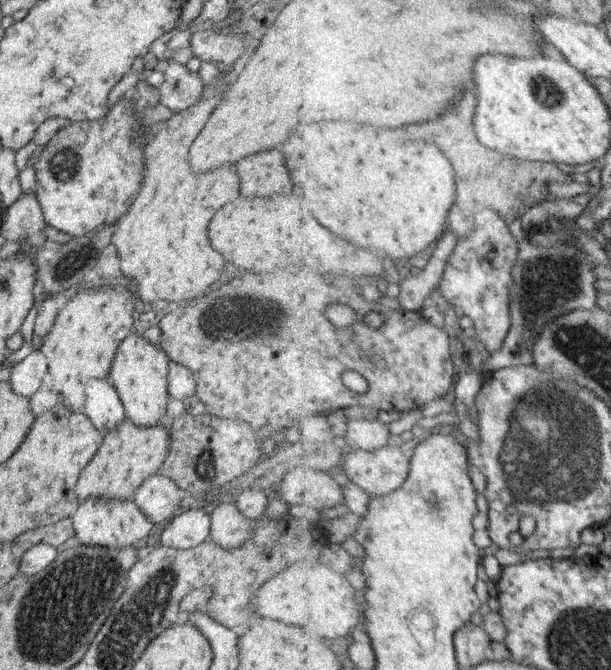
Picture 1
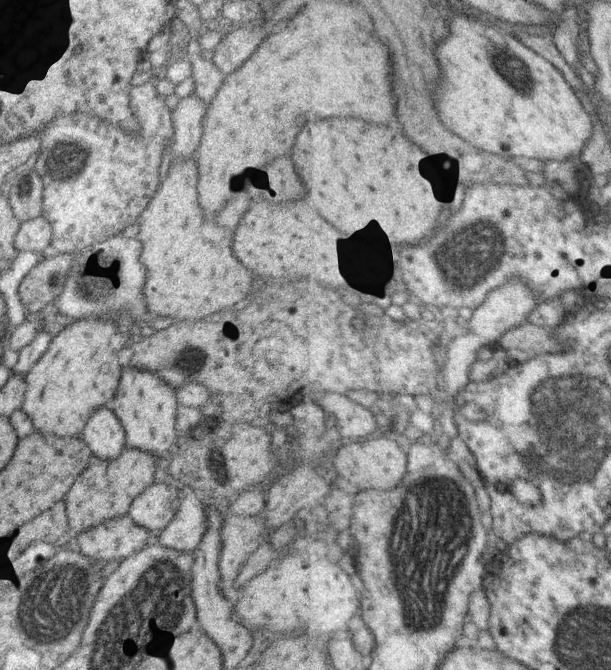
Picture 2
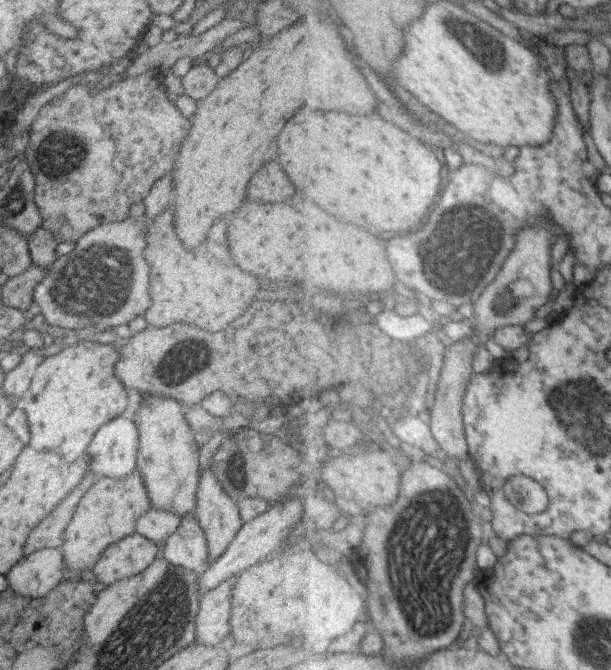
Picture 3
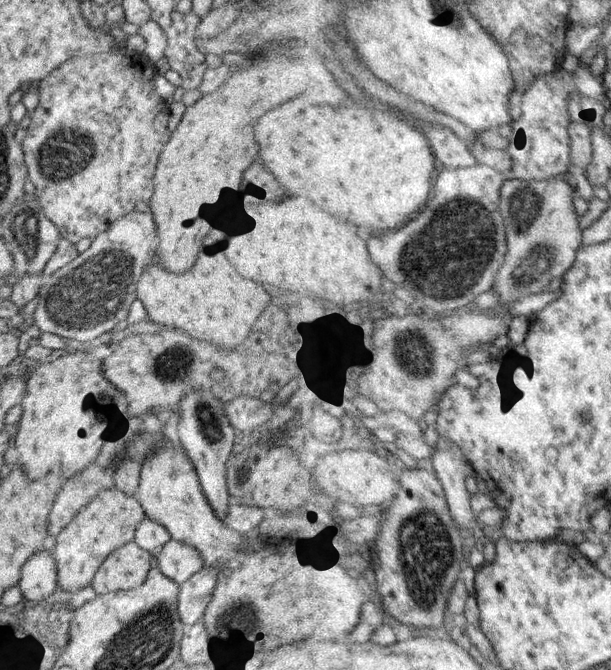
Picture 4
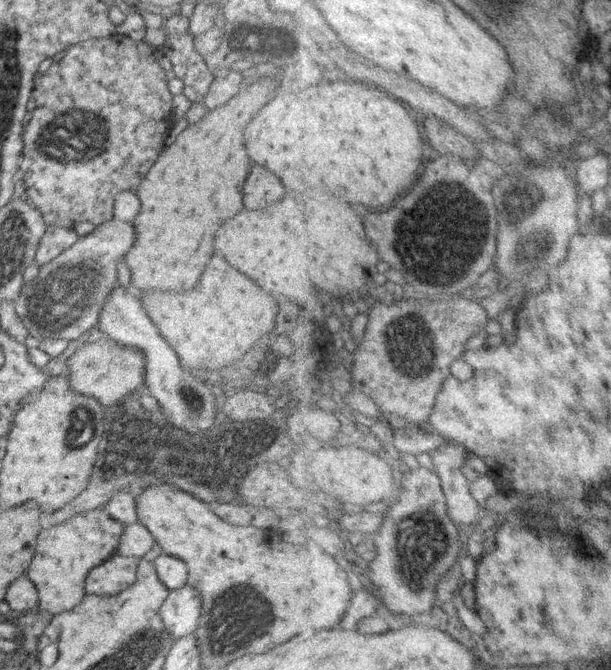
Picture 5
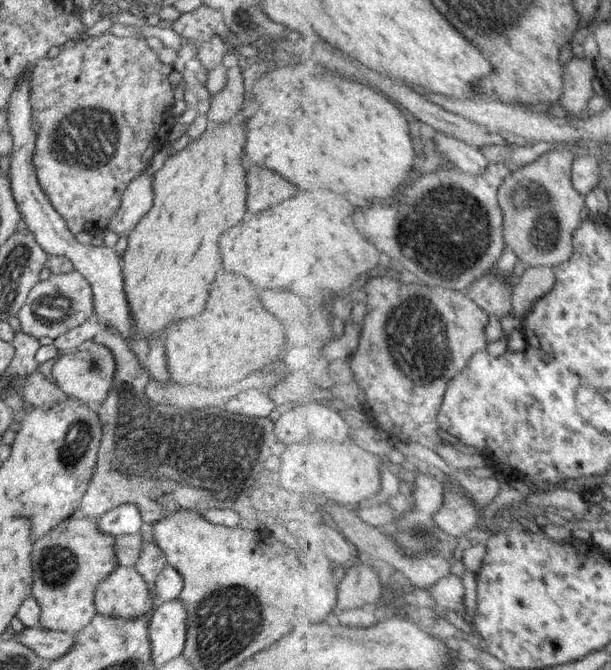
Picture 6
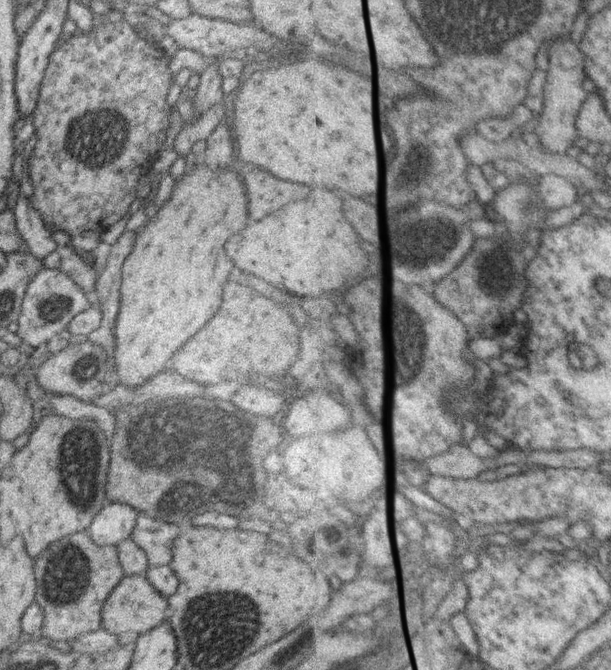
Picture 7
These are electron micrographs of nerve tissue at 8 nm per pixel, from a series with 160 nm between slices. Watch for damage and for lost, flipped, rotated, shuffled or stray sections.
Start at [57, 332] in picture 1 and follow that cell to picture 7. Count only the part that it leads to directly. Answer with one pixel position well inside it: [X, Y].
[54, 486]

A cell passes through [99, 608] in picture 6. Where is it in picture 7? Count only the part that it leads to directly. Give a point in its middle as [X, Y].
[134, 606]

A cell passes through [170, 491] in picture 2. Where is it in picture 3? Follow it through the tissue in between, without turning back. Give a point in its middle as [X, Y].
[158, 524]

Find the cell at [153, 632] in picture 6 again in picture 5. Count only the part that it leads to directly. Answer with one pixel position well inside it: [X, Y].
[180, 612]

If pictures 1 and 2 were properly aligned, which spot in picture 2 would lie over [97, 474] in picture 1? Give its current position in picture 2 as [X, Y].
[85, 475]

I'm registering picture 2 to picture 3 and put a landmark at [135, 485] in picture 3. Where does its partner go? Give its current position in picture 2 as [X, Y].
[128, 484]

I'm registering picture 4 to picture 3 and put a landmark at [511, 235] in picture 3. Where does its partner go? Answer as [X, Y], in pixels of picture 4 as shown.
[512, 232]

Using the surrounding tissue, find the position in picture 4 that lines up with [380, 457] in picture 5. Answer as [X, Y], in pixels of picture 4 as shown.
[378, 449]

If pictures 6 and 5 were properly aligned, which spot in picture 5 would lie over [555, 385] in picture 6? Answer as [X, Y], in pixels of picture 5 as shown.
[551, 374]

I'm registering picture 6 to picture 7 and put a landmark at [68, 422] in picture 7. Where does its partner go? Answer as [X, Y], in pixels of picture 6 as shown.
[65, 424]

